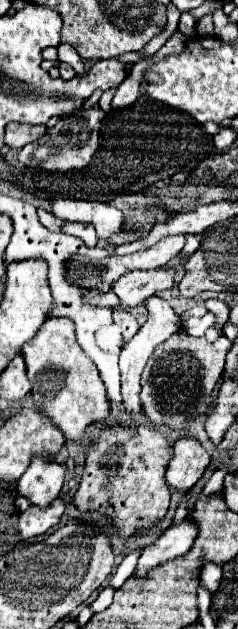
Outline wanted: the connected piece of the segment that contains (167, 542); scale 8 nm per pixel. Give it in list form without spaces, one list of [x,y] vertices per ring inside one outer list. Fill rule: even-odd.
[[[189,518],[165,530],[151,546],[143,550],[139,564],[133,572],[133,580],[145,580],[151,568],[157,568],[169,560],[183,556],[193,546],[195,536],[197,536],[197,528],[195,524],[191,524]]]

